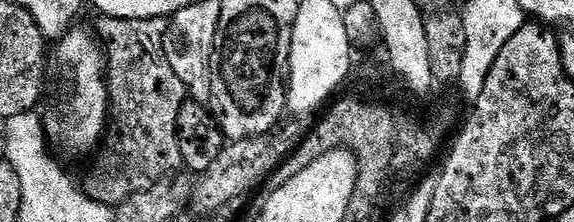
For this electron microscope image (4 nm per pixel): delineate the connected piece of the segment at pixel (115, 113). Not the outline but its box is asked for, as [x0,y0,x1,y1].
[84,16,188,206]

